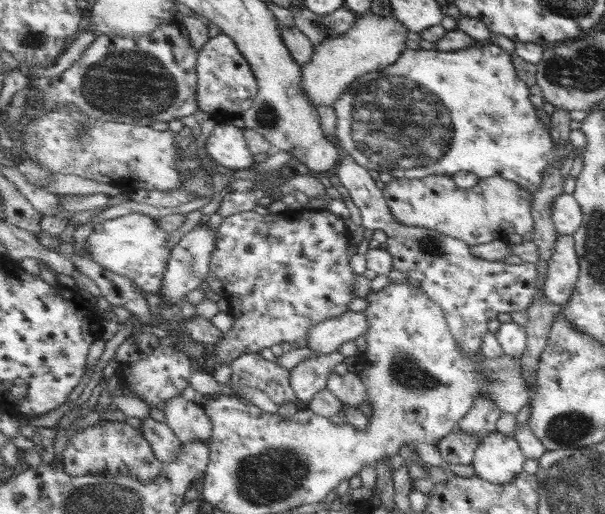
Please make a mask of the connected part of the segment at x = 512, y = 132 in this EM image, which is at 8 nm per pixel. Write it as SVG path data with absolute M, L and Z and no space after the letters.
M492 41L483 43L479 47L473 47L473 49L459 49L451 52L438 49L434 51L407 49L396 65L391 65L383 71L366 73L366 75L355 81L346 95L336 103L335 109L339 117L338 140L345 152L351 154L364 168L387 172L397 178L423 179L435 174L452 176L459 173L459 171L470 171L480 179L497 176L506 177L509 181L522 185L535 196L539 189L542 188L546 171L551 166L563 162L567 155L571 155L571 151L577 150L571 142L566 147L556 145L548 120L545 119L541 111L535 109L535 105L531 101L529 85L517 75L513 57L500 45L494 44Z

